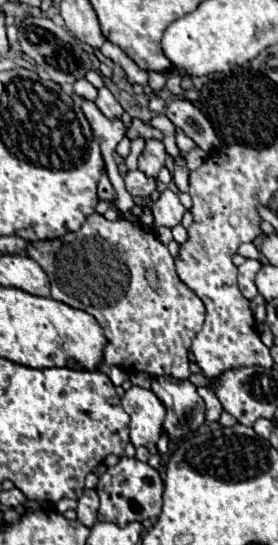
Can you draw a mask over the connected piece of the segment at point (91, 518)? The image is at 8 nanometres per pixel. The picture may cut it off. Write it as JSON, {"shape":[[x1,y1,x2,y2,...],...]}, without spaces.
{"shape":[[84,490,82,498,78,500,78,508,76,508,76,514,78,514,78,522,82,522,84,526,92,526,98,518,98,494,94,490]]}

